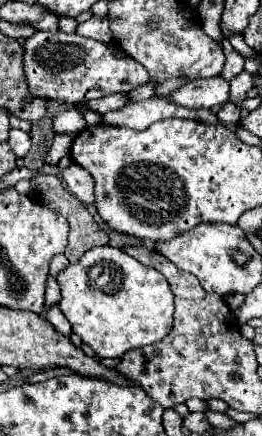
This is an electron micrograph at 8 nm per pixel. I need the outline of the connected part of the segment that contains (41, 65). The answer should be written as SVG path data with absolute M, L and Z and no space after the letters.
M37 32L25 42L25 76L31 92L49 100L61 100L65 104L77 104L93 98L103 98L115 92L129 92L151 80L149 72L127 56L115 42L105 44L99 40L83 38L79 34L51 34Z

